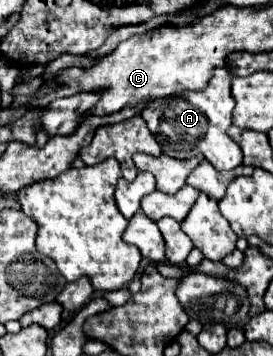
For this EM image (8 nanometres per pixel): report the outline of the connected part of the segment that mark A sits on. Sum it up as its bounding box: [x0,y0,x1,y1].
[140,67,242,171]

